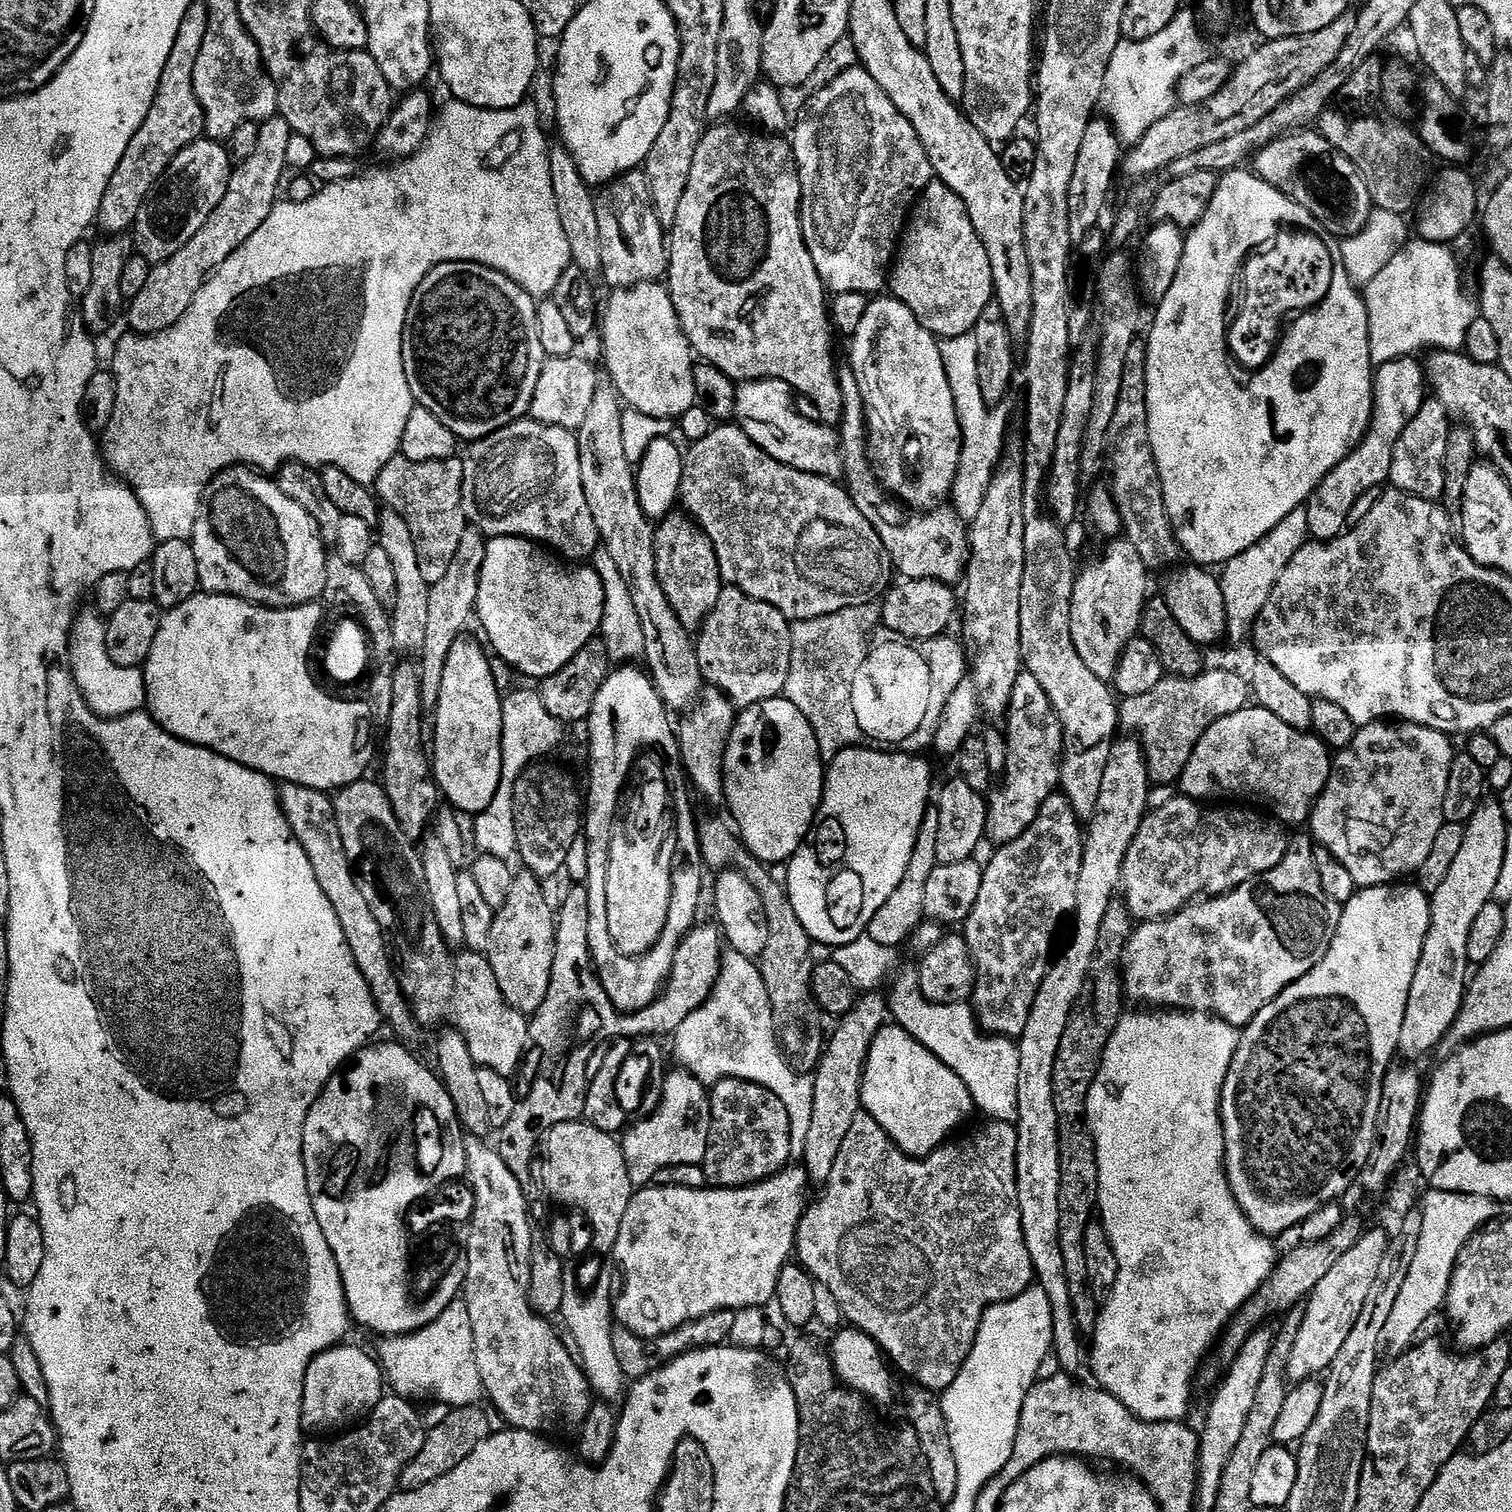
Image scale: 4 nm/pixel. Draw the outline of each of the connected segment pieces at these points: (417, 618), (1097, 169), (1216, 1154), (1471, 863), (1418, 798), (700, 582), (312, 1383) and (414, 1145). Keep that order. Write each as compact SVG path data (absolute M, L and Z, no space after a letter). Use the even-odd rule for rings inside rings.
M381 511L378 521L378 547L386 550L386 555L390 557L390 562L394 566L394 578L398 578L396 603L390 612L394 646L400 654L419 653L421 646L426 642L426 614L430 610L428 597L430 585L426 582L426 578L422 578L422 570L418 570L416 543L410 534L410 528L397 512Z
M1093 118L1086 126L1086 135L1082 137L1082 150L1078 150L1078 162L1074 166L1074 178L1070 178L1070 228L1069 233L1073 241L1079 242L1087 232L1097 231L1100 215L1108 204L1108 191L1112 188L1112 178L1118 172L1118 165L1122 160L1122 145L1113 131L1112 125L1104 118Z
M1136 1010L1140 1012L1129 1011L1127 1014L1121 1015L1118 1026L1112 1032L1112 1036L1108 1040L1108 1045L1104 1048L1104 1057L1100 1059L1100 1069L1096 1072L1094 1082L1090 1086L1090 1094L1086 1102L1086 1119L1088 1122L1088 1131L1092 1134L1092 1141L1096 1147L1096 1161L1098 1162L1098 1194L1096 1195L1096 1203L1098 1205L1098 1220L1104 1225L1106 1234L1110 1238L1110 1246L1116 1252L1118 1258L1118 1274L1114 1286L1107 1293L1108 1301L1102 1304L1096 1318L1096 1330L1091 1333L1092 1348L1090 1344L1090 1364L1092 1360L1092 1372L1096 1375L1095 1383L1103 1388L1105 1392L1109 1392L1114 1398L1118 1398L1118 1402L1122 1402L1125 1406L1140 1420L1153 1420L1154 1422L1166 1422L1167 1420L1185 1419L1184 1415L1188 1412L1188 1403L1192 1400L1192 1379L1196 1376L1196 1367L1204 1360L1204 1355L1212 1348L1212 1343L1217 1343L1218 1337L1225 1331L1226 1325L1239 1313L1240 1309L1251 1300L1253 1293L1260 1288L1261 1284L1271 1275L1272 1269L1278 1263L1278 1251L1271 1239L1257 1232L1252 1224L1245 1218L1244 1212L1238 1206L1238 1202L1234 1198L1234 1194L1228 1185L1228 1175L1224 1172L1224 1131L1220 1125L1220 1091L1224 1089L1226 1082L1226 1074L1230 1070L1230 1062L1234 1058L1234 1054L1240 1045L1241 1033L1232 1024L1217 1018L1212 1014L1205 1014L1195 1010ZM1116 1168L1136 1168L1136 1192L1116 1192Z
M1488 798L1468 820L1462 838L1462 850L1446 874L1446 882L1431 893L1430 926L1414 970L1414 982L1410 986L1410 998L1406 1002L1406 1016L1402 1018L1399 1055L1416 1060L1428 1051L1439 1049L1458 1010L1464 1001L1464 993L1470 983L1470 965L1466 954L1466 942L1470 938L1470 926L1482 911L1482 906L1493 903L1502 870L1502 858L1506 850L1506 838L1510 834L1510 822L1502 814L1499 799Z
M1377 722L1374 724L1365 724L1357 731L1356 737L1345 748L1339 749L1335 753L1332 761L1332 769L1330 770L1330 778L1326 782L1326 786L1317 797L1316 803L1312 806L1310 815L1311 835L1314 837L1315 843L1321 848L1330 850L1330 854L1334 854L1334 858L1338 858L1338 862L1342 862L1342 866L1346 866L1346 870L1350 872L1350 877L1357 889L1376 888L1380 884L1390 884L1399 881L1407 872L1412 874L1419 873L1422 862L1426 862L1426 858L1430 855L1430 850L1434 847L1434 838L1438 838L1438 830L1442 830L1442 826L1446 823L1444 818L1444 799L1446 798L1446 782L1450 780L1450 766L1454 749L1447 735L1433 728L1427 728L1421 724L1409 724L1407 722L1397 723Z
M680 510L669 512L655 525L654 539L658 582L670 606L674 606L678 622L682 622L682 626L689 630L703 628L704 620L712 613L718 602L722 587L720 563L712 540L695 519L689 518Z
M344 1347L327 1348L312 1359L306 1370L300 1415L300 1427L305 1433L339 1433L363 1421L386 1395L386 1381L377 1357L367 1356L360 1348Z
M377 1042L369 1043L367 1046L360 1049L359 1052L354 1053L350 1059L343 1064L338 1071L330 1078L330 1082L326 1082L326 1086L320 1092L320 1097L314 1102L314 1106L310 1110L310 1114L306 1114L306 1126L304 1127L304 1165L306 1166L306 1182L308 1183L308 1193L312 1199L312 1205L314 1206L314 1214L316 1215L316 1221L318 1226L322 1226L322 1234L326 1234L326 1242L330 1246L330 1250L334 1254L334 1258L338 1264L338 1270L340 1271L341 1282L344 1284L344 1298L348 1303L348 1314L353 1321L356 1320L364 1328L369 1328L372 1332L381 1332L381 1337L387 1338L389 1336L404 1336L407 1332L416 1332L419 1328L424 1328L430 1322L437 1320L442 1314L442 1310L446 1310L446 1306L450 1306L453 1300L457 1299L461 1295L462 1288L459 1283L447 1284L446 1286L440 1287L440 1292L436 1292L436 1296L432 1296L432 1301L428 1304L420 1304L420 1308L412 1308L412 1304L408 1304L408 1296L404 1296L404 1244L400 1244L400 1228L401 1222L405 1219L404 1217L404 1204L409 1204L415 1200L423 1200L429 1194L435 1190L439 1184L444 1184L448 1180L448 1171L455 1166L456 1163L461 1163L462 1156L456 1153L456 1148L452 1143L456 1140L456 1128L458 1129L458 1117L456 1115L456 1107L454 1102L450 1098L448 1089L444 1086L444 1081L440 1079L439 1075L435 1071L432 1072L424 1064L419 1064L406 1049L400 1044L376 1044Z

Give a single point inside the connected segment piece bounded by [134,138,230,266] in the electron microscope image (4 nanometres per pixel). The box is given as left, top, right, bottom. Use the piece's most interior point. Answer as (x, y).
(179, 204)

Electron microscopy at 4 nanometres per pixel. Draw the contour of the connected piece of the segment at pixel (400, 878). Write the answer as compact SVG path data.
M371 778L356 780L352 784L347 784L344 788L339 789L334 796L334 807L336 810L336 825L342 834L342 846L346 850L346 858L352 864L352 877L356 879L358 890L362 890L362 898L366 898L366 906L370 906L370 910L374 914L374 918L378 918L378 926L382 926L382 934L384 941L388 943L388 950L392 957L393 965L398 969L400 978L400 989L404 992L405 998L408 1000L408 1006L412 1010L413 1017L421 1025L425 1024L428 1028L439 1029L440 1023L445 1020L445 1025L451 1026L455 1031L458 1031L466 1038L466 1046L470 1046L470 1054L474 1058L477 1066L489 1068L498 1074L512 1078L517 1075L518 1069L523 1061L524 1053L529 1045L528 1042L528 1026L530 1023L529 1017L525 1013L514 1010L504 1001L502 990L498 990L498 978L494 978L494 970L490 966L487 955L474 952L471 950L460 950L455 956L455 951L450 950L450 946L445 942L442 930L438 930L438 922L434 918L434 910L432 903L428 901L428 891L424 888L424 862L421 853L418 851L417 845L413 841L406 838L406 834L402 830L402 826L398 822L398 818L394 814L394 810L390 806L390 798L384 792L383 783L376 784Z

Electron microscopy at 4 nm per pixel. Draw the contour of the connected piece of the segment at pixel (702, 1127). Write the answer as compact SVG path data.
M687 1070L669 1071L665 1078L661 1102L648 1116L637 1119L636 1128L629 1127L622 1136L626 1170L633 1185L648 1186L655 1181L658 1170L683 1164L703 1165L708 1149L708 1129L700 1115L705 1115L710 1096L697 1076Z

